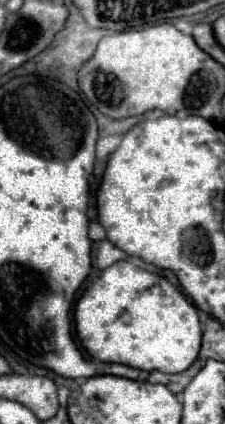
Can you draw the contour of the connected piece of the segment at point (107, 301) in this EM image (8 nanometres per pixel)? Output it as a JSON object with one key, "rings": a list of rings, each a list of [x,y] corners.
{"rings":[[[129,261],[113,263],[89,289],[85,289],[75,305],[75,331],[81,345],[93,359],[121,363],[143,371],[157,369],[163,373],[181,373],[197,359],[201,349],[201,323],[197,309],[165,277],[135,267]]]}

